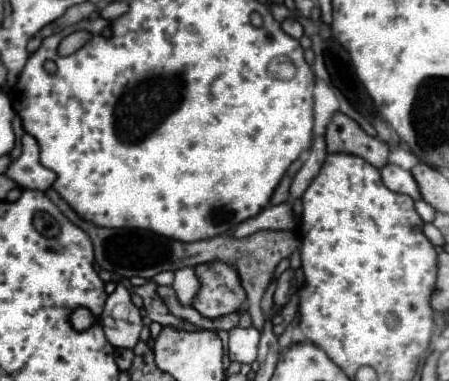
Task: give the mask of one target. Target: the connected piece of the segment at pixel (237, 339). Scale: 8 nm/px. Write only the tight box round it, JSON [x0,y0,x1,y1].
[228,327,260,363]

